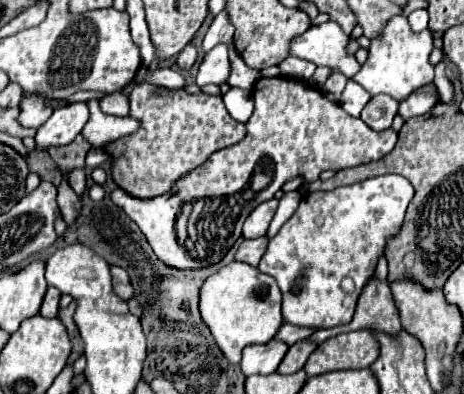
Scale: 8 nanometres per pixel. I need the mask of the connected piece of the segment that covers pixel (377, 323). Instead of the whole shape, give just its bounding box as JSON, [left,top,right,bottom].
[310,277,402,343]

